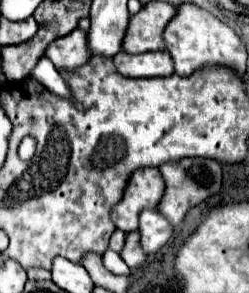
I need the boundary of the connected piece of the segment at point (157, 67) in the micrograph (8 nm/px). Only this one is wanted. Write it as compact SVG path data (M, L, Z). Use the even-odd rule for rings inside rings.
M119 52L113 56L115 70L127 78L155 78L171 76L173 66L171 58L165 52L143 52L143 54L125 54Z

